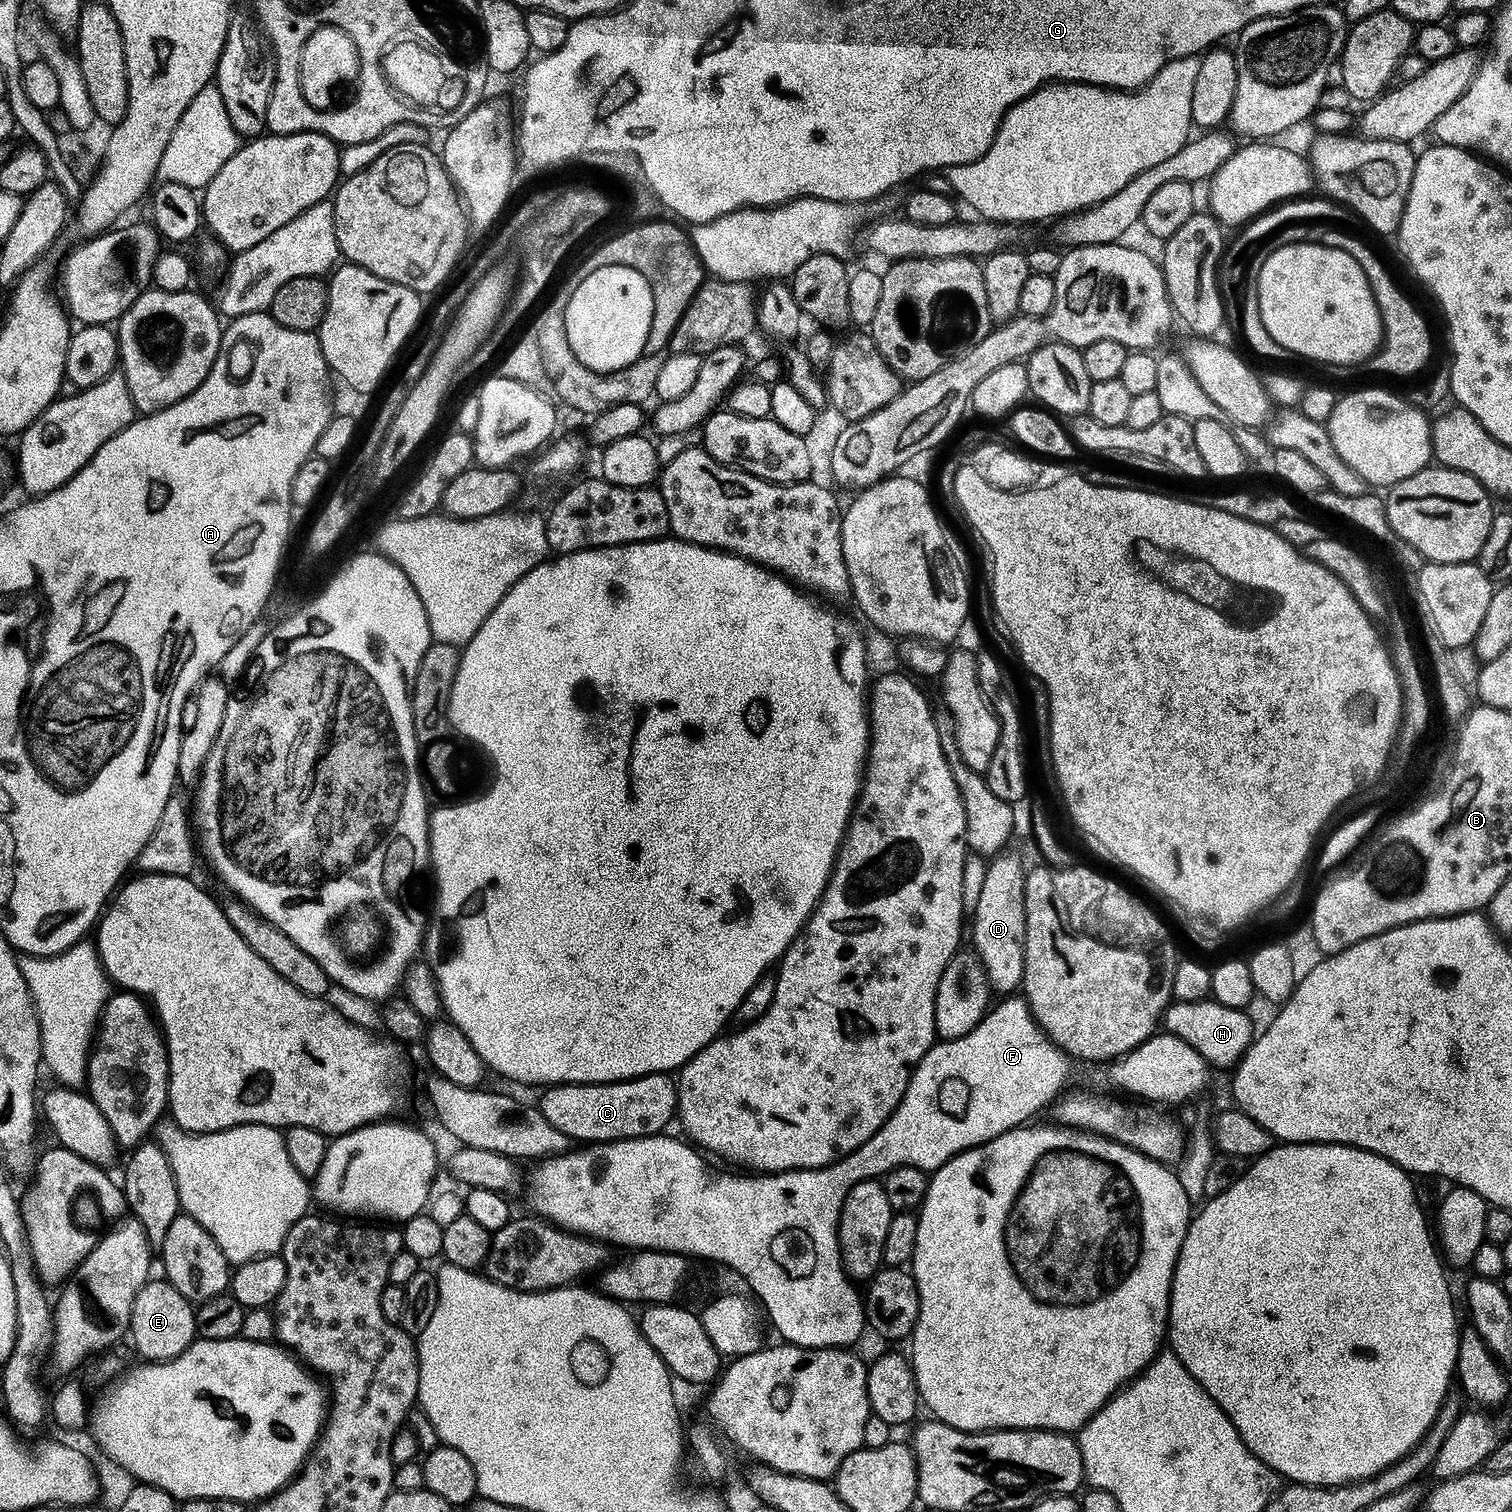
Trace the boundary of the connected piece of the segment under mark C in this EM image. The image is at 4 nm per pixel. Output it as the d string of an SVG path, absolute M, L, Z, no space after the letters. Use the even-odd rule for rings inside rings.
M655 1072L649 1076L640 1076L636 1080L619 1080L617 1084L554 1084L543 1089L544 1097L538 1101L538 1107L546 1122L558 1129L562 1135L576 1142L607 1142L609 1140L633 1140L639 1136L654 1136L665 1131L668 1123L676 1116L676 1082L671 1075Z

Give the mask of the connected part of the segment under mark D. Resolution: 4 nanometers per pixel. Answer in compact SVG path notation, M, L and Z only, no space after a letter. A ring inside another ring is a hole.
M1006 850L1000 853L999 856L993 857L988 863L985 872L984 884L982 886L982 891L980 893L980 898L978 900L978 906L972 912L972 918L974 918L973 922L970 922L970 928L972 924L972 945L973 951L979 957L980 961L983 964L983 968L986 970L987 980L989 989L996 993L998 992L1000 996L1011 995L1015 993L1023 983L1024 979L1024 958L1025 958L1025 878L1024 875L1026 873L1026 866L1022 864L1021 858L1014 852L1013 850Z

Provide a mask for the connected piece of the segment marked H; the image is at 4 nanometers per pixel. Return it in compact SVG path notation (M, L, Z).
M1213 998L1198 1001L1177 1000L1169 1003L1164 1011L1162 1028L1167 1035L1182 1038L1182 1042L1193 1048L1204 1059L1205 1064L1213 1069L1232 1070L1239 1064L1254 1039L1252 1020L1247 1014L1243 1008L1224 1006Z

